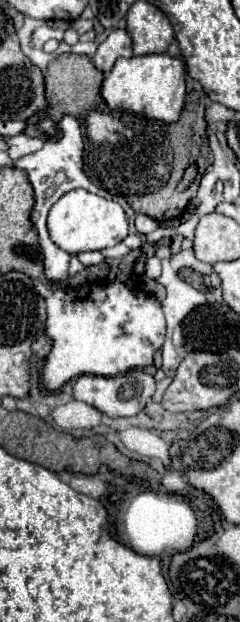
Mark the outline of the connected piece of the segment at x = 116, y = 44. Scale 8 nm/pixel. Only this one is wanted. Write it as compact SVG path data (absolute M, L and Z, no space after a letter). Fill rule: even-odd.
M116 29L106 37L104 43L98 45L98 51L94 55L94 65L102 73L108 73L114 67L116 59L120 57L132 57L132 39L126 31Z

